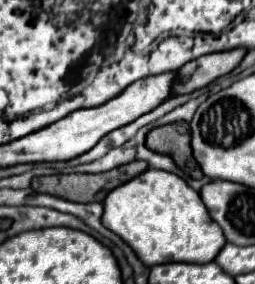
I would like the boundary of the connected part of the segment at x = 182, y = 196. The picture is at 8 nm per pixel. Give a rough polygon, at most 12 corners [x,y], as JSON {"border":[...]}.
{"border":[[148,168],[102,224],[146,266],[212,262],[222,228],[180,176]]}

